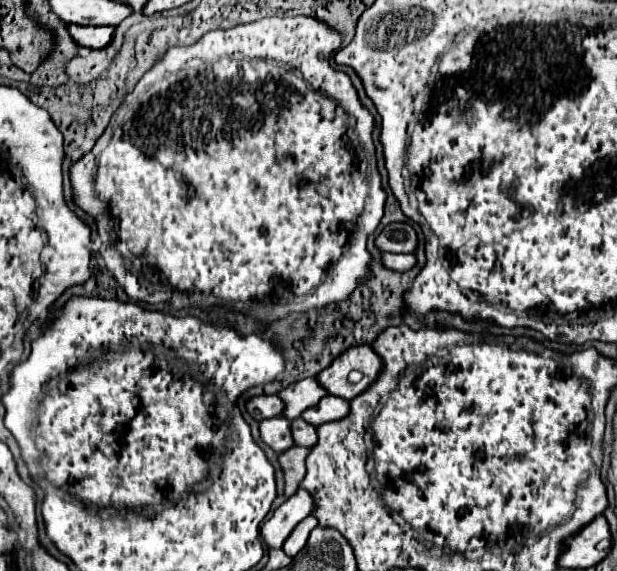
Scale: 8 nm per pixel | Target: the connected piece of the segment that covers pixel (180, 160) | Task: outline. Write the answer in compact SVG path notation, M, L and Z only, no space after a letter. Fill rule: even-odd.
M268 17L248 25L236 25L226 31L210 31L190 47L172 47L164 55L164 59L140 79L136 89L126 95L124 103L114 113L116 117L112 117L110 127L96 141L94 149L88 151L80 161L72 165L70 177L72 177L72 187L76 189L76 203L98 219L98 231L104 239L100 253L106 261L106 269L114 275L114 279L120 285L124 285L126 293L132 299L142 299L150 305L170 303L176 309L184 309L190 305L212 309L214 305L240 301L244 311L248 311L254 305L250 313L270 323L280 317L286 317L290 311L308 311L312 307L324 307L328 303L346 299L356 289L358 281L370 275L368 271L370 253L366 249L366 237L374 233L374 229L382 219L386 193L382 189L380 175L376 171L374 145L370 137L374 119L362 107L358 93L350 83L350 77L342 71L332 69L328 63L328 55L340 49L340 43L342 43L340 33L332 33L332 29L326 23L316 21L312 17ZM238 55L250 61L262 59L270 65L266 65L264 71L250 69L248 61L240 59ZM212 67L222 69L224 81L220 81L220 75L216 75ZM98 197L108 205L106 215L102 215L102 201Z

